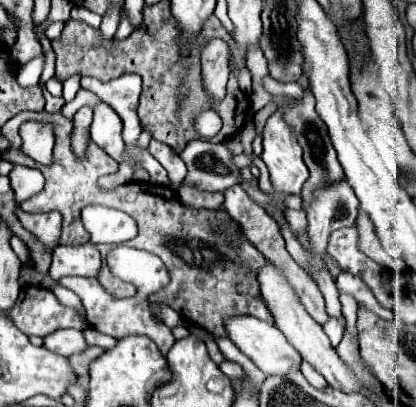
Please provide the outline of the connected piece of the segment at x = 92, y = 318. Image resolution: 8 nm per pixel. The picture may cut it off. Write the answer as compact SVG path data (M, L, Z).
M67 276L67 278L61 278L57 284L63 286L63 288L73 290L81 298L81 302L83 302L83 306L87 310L87 322L91 326L95 326L95 330L99 330L103 334L109 334L109 336L115 336L115 338L123 338L123 336L129 336L129 334L147 336L147 338L151 338L157 344L161 354L167 354L169 348L173 346L175 338L173 338L171 330L151 314L147 296L135 294L133 298L121 298L119 300L119 298L113 298L99 284L97 278L85 278L85 276Z

